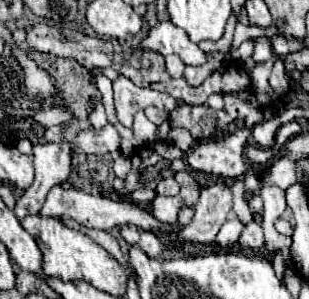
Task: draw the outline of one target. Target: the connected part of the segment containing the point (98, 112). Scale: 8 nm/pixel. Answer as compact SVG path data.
M91 99L91 115L89 115L90 124L96 129L101 129L107 124L107 116L101 101Z

